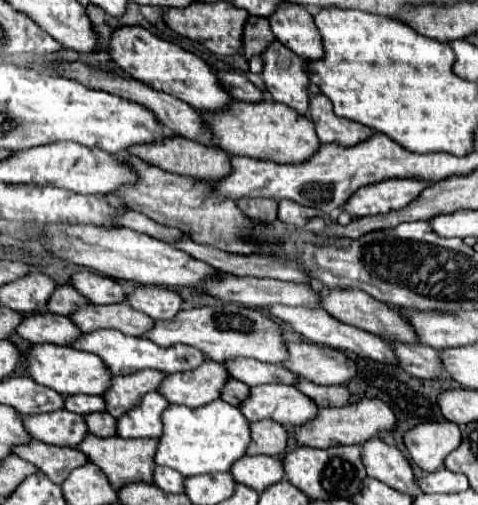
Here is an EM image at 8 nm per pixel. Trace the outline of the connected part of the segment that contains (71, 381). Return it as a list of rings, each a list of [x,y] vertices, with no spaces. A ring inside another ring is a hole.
[[[47,343],[31,345],[29,351],[25,353],[23,367],[35,383],[45,385],[61,395],[77,395],[77,393],[103,395],[111,381],[111,373],[107,371],[107,367],[97,355],[77,351],[71,347],[61,347],[61,345],[47,345]]]

